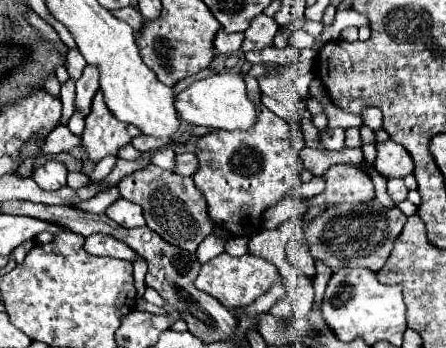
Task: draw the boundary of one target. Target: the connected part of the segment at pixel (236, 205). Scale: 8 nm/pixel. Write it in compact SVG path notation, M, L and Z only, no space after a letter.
M258 102L258 122L250 130L222 132L214 130L198 138L196 158L198 170L192 180L204 192L208 202L208 214L216 226L224 228L232 236L250 236L260 228L260 218L266 208L282 200L292 188L300 186L302 162L292 150L292 132L288 124L272 114L262 102Z

